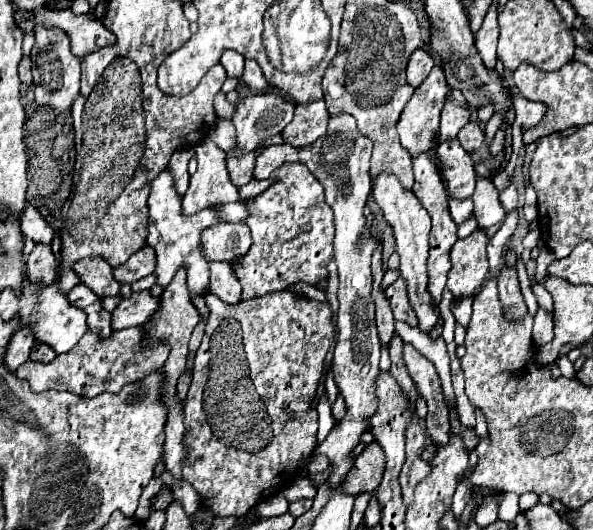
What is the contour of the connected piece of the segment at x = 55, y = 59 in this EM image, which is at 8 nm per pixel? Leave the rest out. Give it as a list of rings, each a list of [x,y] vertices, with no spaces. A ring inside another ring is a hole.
[[[35,27],[35,45],[31,51],[33,61],[33,85],[35,103],[39,107],[51,107],[55,113],[65,113],[79,95],[79,59],[69,51],[69,39],[61,29]]]

